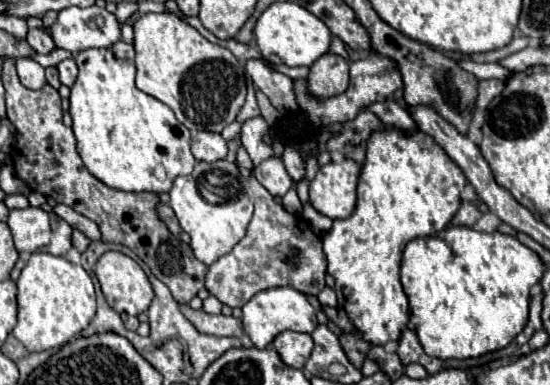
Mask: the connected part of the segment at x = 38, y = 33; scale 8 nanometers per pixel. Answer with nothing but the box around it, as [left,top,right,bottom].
[27,28,55,54]

